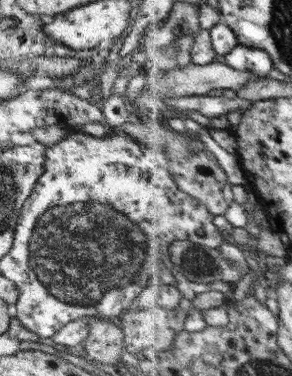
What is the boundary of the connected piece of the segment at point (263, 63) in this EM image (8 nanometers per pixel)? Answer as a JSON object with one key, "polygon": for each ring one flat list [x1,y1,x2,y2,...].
{"polygon":[[239,44,225,56,225,64,239,71,249,71,260,77,267,77,274,68,271,56,262,49]]}

